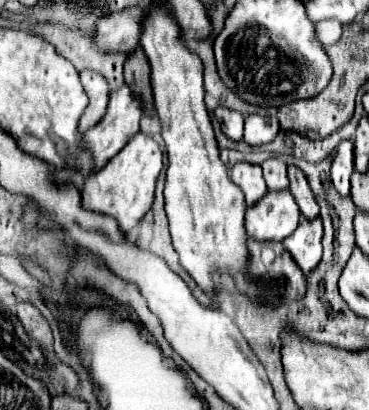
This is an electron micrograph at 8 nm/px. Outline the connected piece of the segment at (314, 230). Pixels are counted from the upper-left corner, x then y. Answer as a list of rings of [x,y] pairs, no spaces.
[[[322,220],[300,222],[296,232],[282,240],[282,246],[292,254],[304,276],[308,276],[322,258]]]

